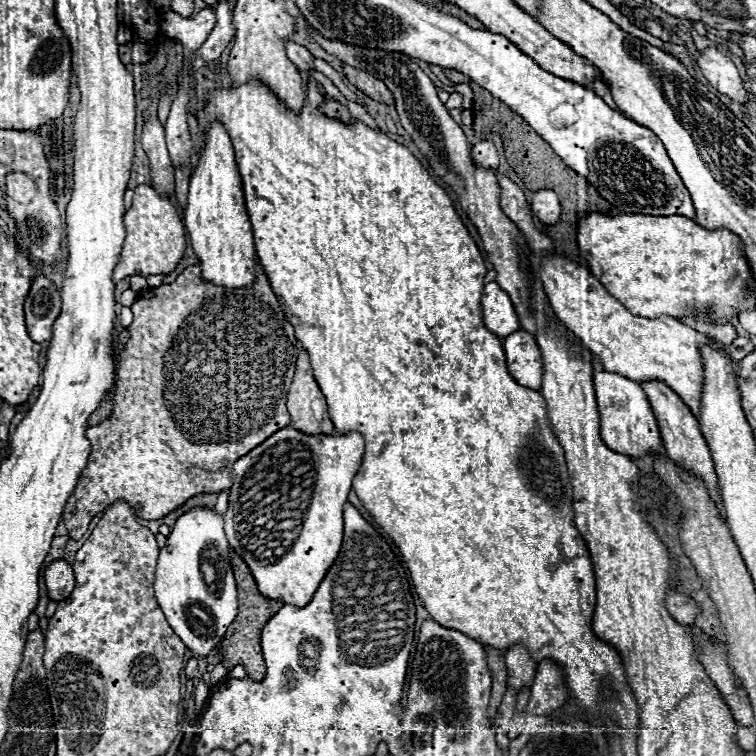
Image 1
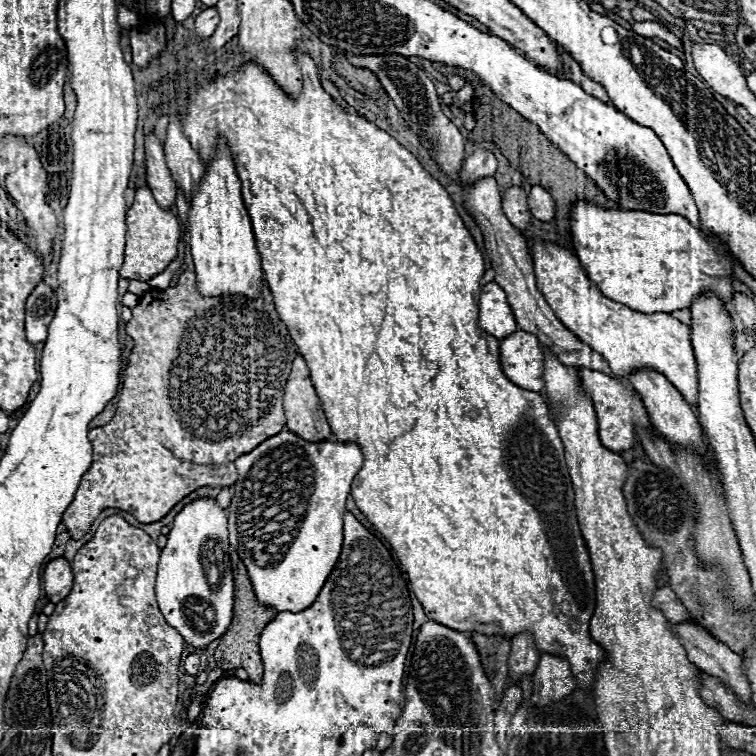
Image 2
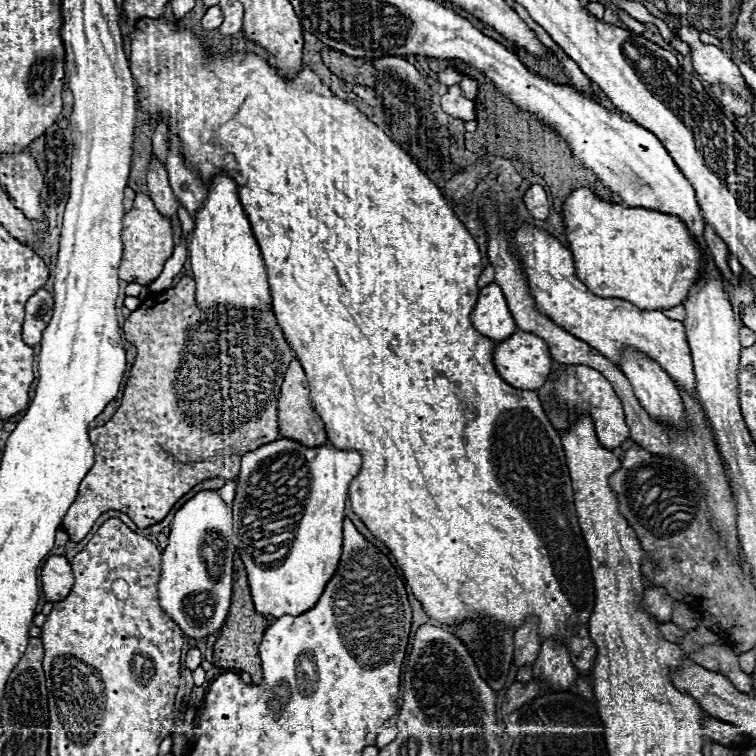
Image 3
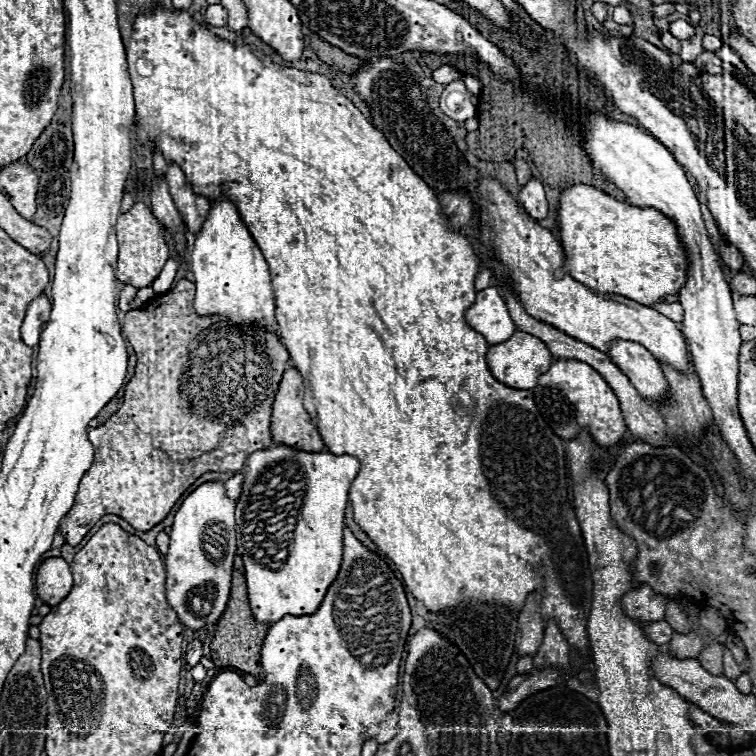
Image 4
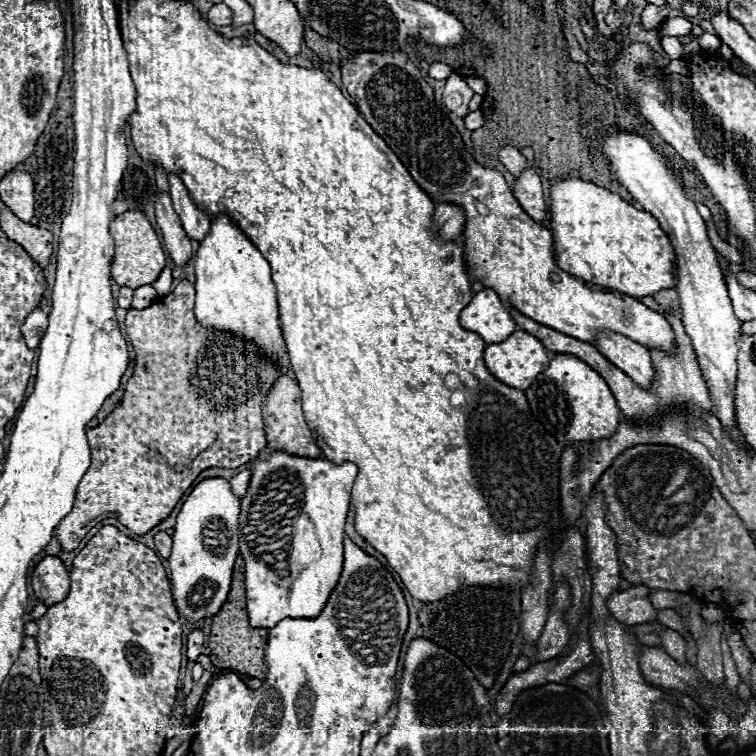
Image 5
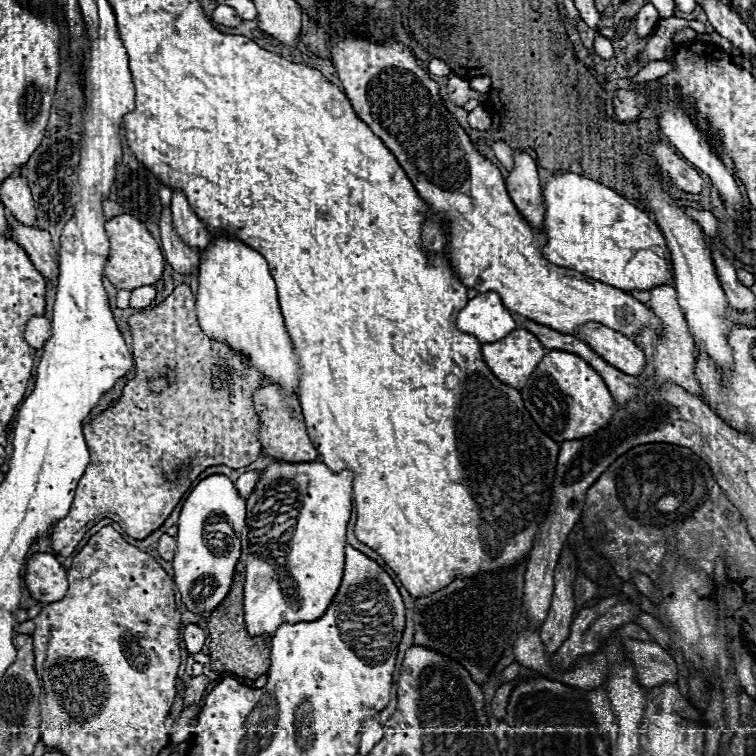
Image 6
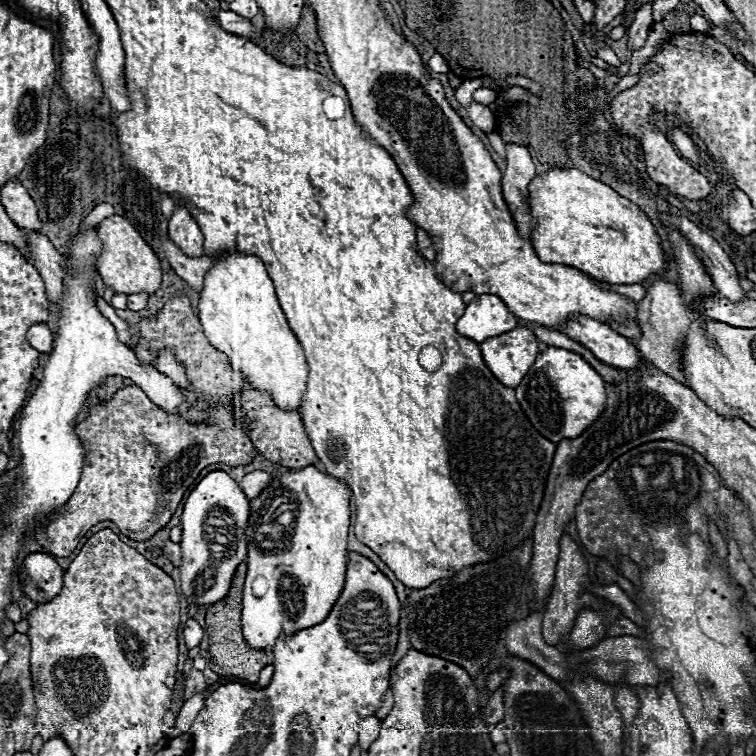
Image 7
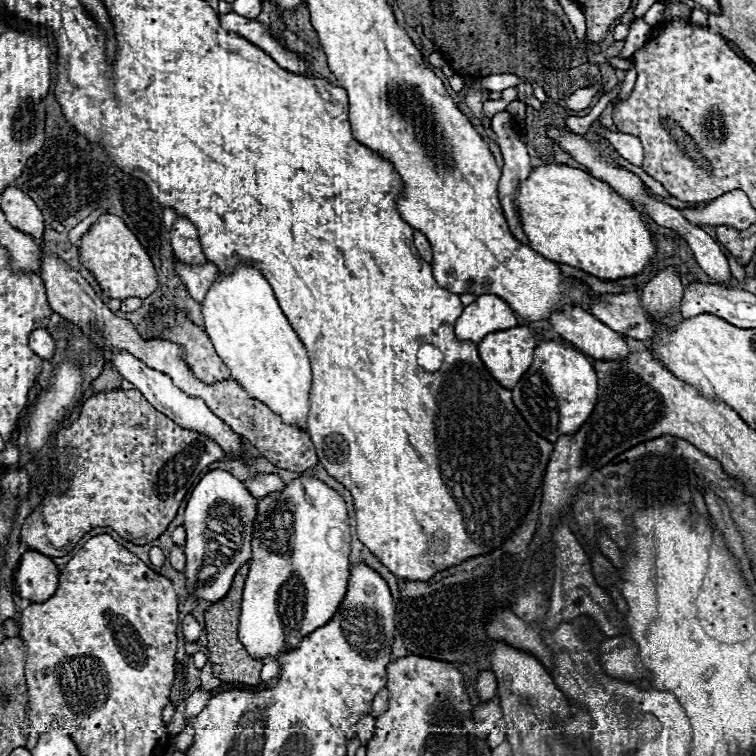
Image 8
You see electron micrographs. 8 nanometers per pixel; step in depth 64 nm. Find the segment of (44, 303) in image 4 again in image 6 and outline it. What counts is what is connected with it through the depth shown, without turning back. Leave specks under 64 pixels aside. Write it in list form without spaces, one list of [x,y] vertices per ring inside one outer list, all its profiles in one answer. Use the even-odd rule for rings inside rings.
[[[44,316],[32,318],[32,320],[28,322],[28,326],[26,326],[26,332],[24,332],[26,342],[28,342],[30,346],[42,350],[42,348],[44,348],[44,342],[48,340],[48,330],[50,330],[48,318],[44,318]]]

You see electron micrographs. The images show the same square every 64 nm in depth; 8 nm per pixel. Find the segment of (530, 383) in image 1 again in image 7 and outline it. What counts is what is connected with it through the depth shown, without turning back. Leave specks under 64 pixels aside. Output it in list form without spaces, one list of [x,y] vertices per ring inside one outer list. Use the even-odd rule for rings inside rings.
[[[514,328],[510,332],[480,342],[480,350],[490,372],[504,386],[516,388],[536,360],[540,344],[532,330]]]

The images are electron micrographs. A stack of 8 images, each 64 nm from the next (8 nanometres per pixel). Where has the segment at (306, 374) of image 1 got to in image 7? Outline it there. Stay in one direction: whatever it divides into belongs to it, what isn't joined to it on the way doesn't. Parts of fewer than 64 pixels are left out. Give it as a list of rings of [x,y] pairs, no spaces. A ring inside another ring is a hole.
[[[250,388],[240,390],[240,394],[236,394],[232,402],[234,402],[232,404],[234,418],[240,424],[248,426],[248,438],[252,440],[252,444],[264,458],[268,458],[270,462],[274,462],[278,466],[292,468],[292,470],[318,464],[318,458],[308,440],[308,434],[304,432],[302,418],[298,412],[284,412],[274,406],[274,402],[268,394],[262,394],[262,392],[250,390]]]

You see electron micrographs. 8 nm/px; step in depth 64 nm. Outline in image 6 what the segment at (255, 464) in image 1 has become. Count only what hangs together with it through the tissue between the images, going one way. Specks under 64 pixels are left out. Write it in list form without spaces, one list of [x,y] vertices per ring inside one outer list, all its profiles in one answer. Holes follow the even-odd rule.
[[[276,460],[274,464],[270,464],[266,470],[262,470],[262,476],[258,480],[258,486],[254,488],[252,496],[246,500],[246,528],[242,530],[242,556],[246,562],[246,582],[244,582],[244,626],[248,630],[248,634],[254,636],[262,636],[262,638],[272,638],[272,634],[276,634],[278,626],[284,622],[314,622],[316,618],[324,616],[324,610],[328,610],[332,598],[336,596],[336,590],[340,588],[342,582],[342,572],[344,572],[344,548],[346,548],[346,526],[350,520],[350,504],[352,500],[352,472],[350,470],[342,470],[338,474],[330,472],[326,468],[326,464],[322,462],[298,462],[298,464],[288,464],[282,460]],[[284,514],[284,518],[288,520],[280,520],[280,516]],[[278,516],[278,520],[276,520]],[[292,528],[292,538],[284,536],[286,530]]]

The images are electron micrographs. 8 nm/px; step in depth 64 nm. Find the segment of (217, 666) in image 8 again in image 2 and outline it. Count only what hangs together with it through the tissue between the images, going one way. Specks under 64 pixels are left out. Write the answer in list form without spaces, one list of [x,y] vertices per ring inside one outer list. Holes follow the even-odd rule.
[[[234,554],[232,556],[232,570],[234,570],[234,620],[228,626],[228,630],[224,632],[224,636],[220,638],[220,646],[216,648],[216,664],[222,670],[236,670],[236,668],[244,668],[250,676],[250,680],[254,684],[262,682],[262,660],[260,660],[260,650],[258,650],[258,640],[260,634],[264,630],[264,626],[276,616],[276,610],[272,608],[264,608],[256,602],[254,590],[252,590],[252,582],[248,578],[246,566],[242,564],[242,560]]]

